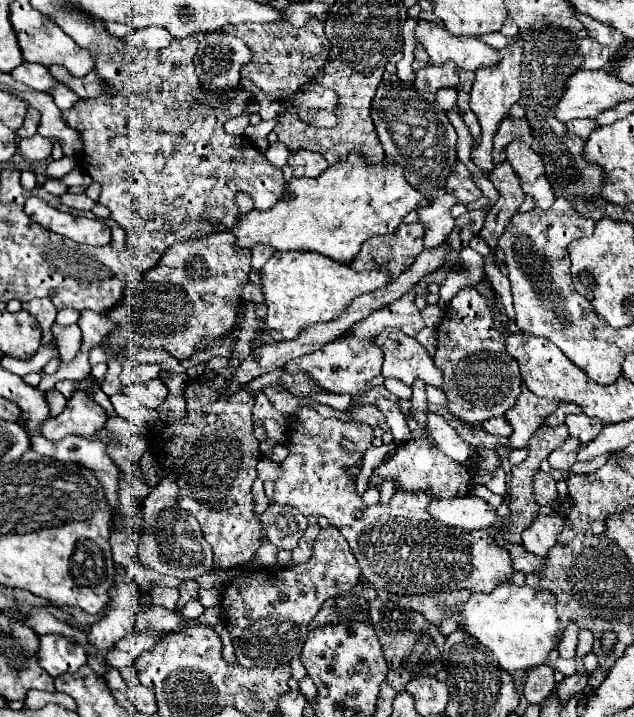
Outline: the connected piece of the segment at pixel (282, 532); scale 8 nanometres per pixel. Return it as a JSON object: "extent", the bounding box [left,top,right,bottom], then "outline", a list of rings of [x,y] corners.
{"extent":[260,504,308,550],"outline":[[[270,504],[262,512],[260,522],[266,530],[268,540],[282,550],[296,548],[308,526],[308,520],[300,512],[296,512],[296,508],[284,508],[282,504]]]}

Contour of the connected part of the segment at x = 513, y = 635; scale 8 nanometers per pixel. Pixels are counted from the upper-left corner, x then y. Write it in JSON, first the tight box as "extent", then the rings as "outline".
{"extent":[442,582,558,672],"outline":[[[504,582],[490,594],[472,594],[462,606],[442,608],[442,612],[458,622],[458,628],[484,644],[498,660],[500,668],[506,672],[528,670],[548,660],[552,648],[558,646],[558,628],[554,596],[550,592],[536,592],[528,586],[516,586],[514,582]]]}

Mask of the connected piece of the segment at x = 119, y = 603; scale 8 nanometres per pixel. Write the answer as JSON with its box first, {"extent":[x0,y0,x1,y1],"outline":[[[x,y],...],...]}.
{"extent":[86,566,140,678],"outline":[[[116,566],[116,576],[118,576],[118,582],[112,588],[112,600],[108,604],[110,610],[88,632],[88,644],[94,650],[86,652],[86,656],[88,656],[86,666],[90,666],[100,678],[104,678],[106,668],[108,668],[104,654],[110,648],[114,648],[114,644],[118,640],[128,636],[130,620],[136,616],[136,612],[140,608],[138,586],[130,580],[124,566]]]}

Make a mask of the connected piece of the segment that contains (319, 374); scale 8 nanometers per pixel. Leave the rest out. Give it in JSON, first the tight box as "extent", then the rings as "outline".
{"extent":[284,286,424,398],"outline":[[[412,286],[402,298],[398,298],[392,304],[388,304],[388,306],[372,312],[368,318],[356,322],[350,328],[350,334],[346,334],[344,338],[338,338],[338,340],[326,344],[324,348],[308,354],[308,356],[300,356],[296,360],[290,360],[284,368],[288,372],[298,372],[298,370],[308,372],[328,392],[334,392],[334,394],[350,394],[352,398],[362,396],[364,394],[364,388],[366,388],[366,382],[370,378],[378,376],[380,374],[380,368],[382,368],[382,362],[380,362],[382,360],[382,352],[374,344],[376,336],[384,328],[398,328],[404,334],[412,334],[412,336],[418,334],[424,328],[424,320],[420,316],[420,310],[414,304],[414,296],[416,296],[416,288]]]}

